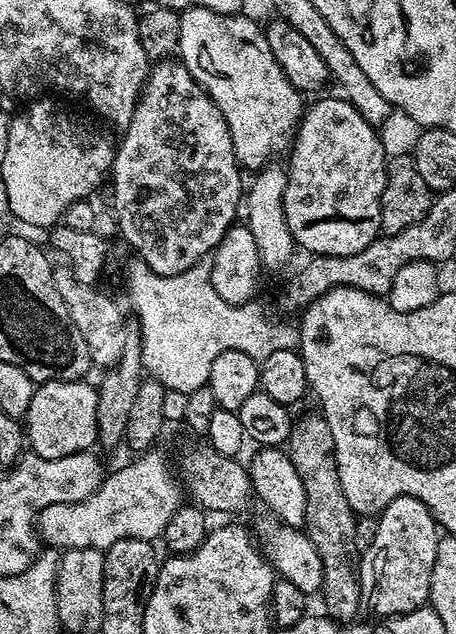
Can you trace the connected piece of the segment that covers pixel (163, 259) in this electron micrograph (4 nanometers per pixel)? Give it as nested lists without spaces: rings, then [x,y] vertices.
[[[159,60],[150,67],[147,82],[143,85],[143,93],[139,96],[139,102],[135,105],[133,116],[129,124],[122,133],[123,143],[118,143],[115,151],[115,164],[111,167],[109,175],[109,186],[115,189],[115,214],[119,217],[119,230],[123,233],[123,238],[136,250],[138,261],[144,262],[154,274],[161,276],[173,276],[174,274],[184,274],[186,270],[192,270],[194,266],[200,265],[204,261],[203,257],[210,255],[219,247],[219,241],[225,236],[225,232],[230,230],[236,221],[235,213],[241,210],[241,195],[245,190],[245,182],[239,179],[241,167],[235,158],[233,140],[229,136],[229,124],[221,116],[217,104],[193,80],[189,68],[181,60]]]

